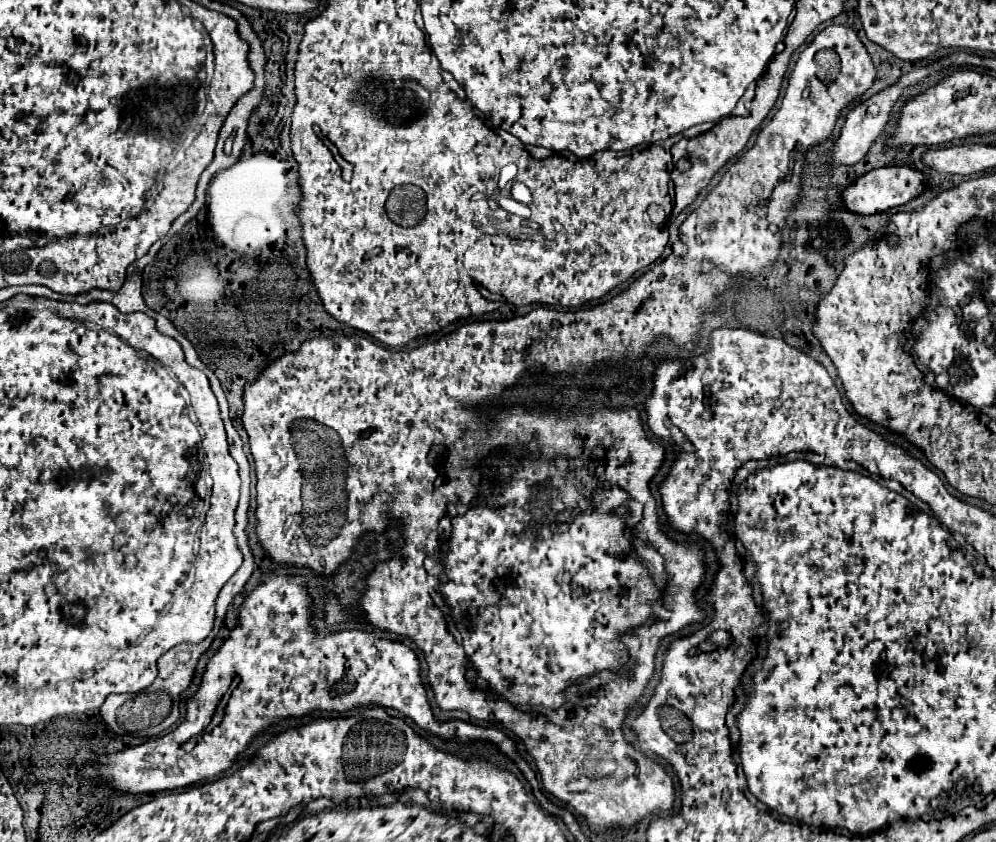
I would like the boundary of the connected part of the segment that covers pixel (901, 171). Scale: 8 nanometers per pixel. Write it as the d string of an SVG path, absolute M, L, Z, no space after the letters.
M883 167L883 169L873 169L855 179L849 187L843 189L841 197L847 211L855 215L873 215L911 201L923 191L923 187L925 187L925 175L921 175L919 171L913 171L909 167Z

